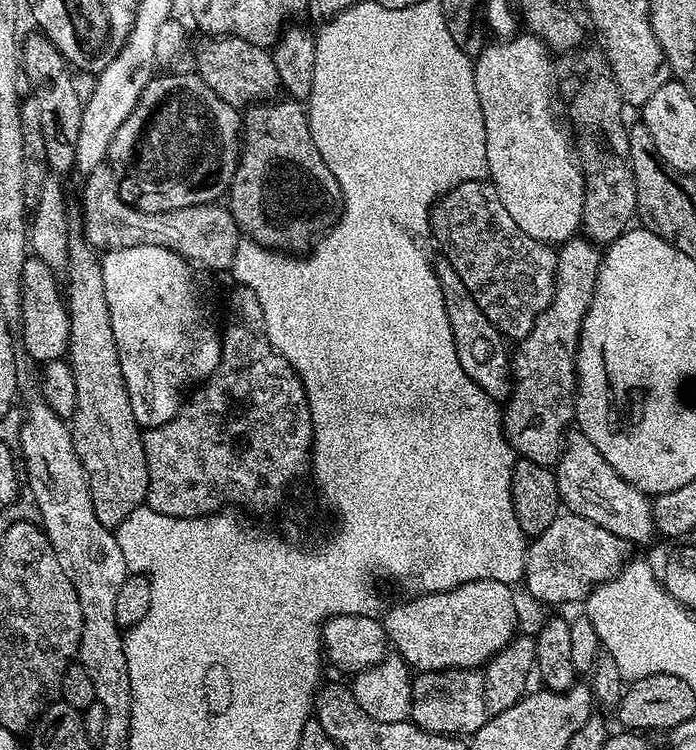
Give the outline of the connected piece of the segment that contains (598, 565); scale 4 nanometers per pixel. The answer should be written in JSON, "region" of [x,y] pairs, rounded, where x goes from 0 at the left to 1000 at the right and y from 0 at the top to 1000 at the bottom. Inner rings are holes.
{"region":[[[806,685],[796,691],[796,696],[790,696],[787,705],[779,707],[779,712],[763,716],[753,739],[750,779],[759,783],[759,789],[767,799],[777,800],[782,805],[822,805],[826,800],[839,803],[861,779],[881,773],[894,761],[904,745],[902,732],[905,725],[901,720],[885,716],[853,696],[830,688]]]}

